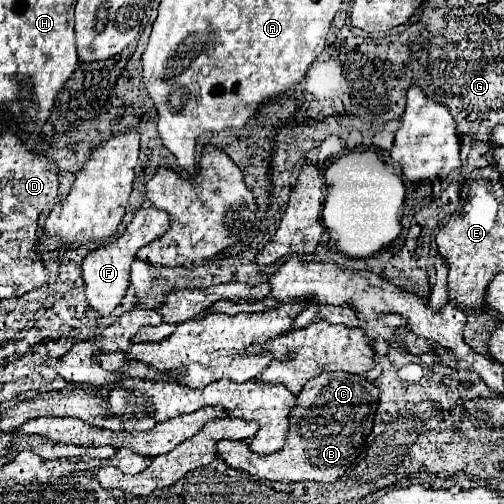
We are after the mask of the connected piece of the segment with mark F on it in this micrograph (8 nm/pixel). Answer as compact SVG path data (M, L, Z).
M145 202L133 222L127 226L125 234L117 240L111 242L99 250L93 250L85 256L83 260L83 280L85 280L85 294L87 294L87 302L89 306L99 314L99 316L109 316L123 300L127 288L129 288L129 272L131 272L131 264L135 260L135 252L153 242L159 240L163 234L167 234L169 230L169 216L167 212L161 212L157 208L153 208L149 202Z

